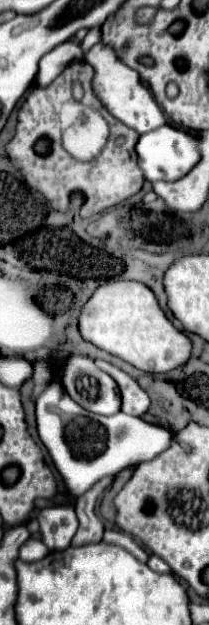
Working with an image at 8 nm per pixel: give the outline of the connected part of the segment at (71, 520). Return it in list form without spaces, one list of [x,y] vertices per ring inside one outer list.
[[[61,505],[61,507],[49,507],[41,509],[37,515],[41,541],[51,551],[67,549],[75,531],[77,531],[77,515],[73,505]]]

